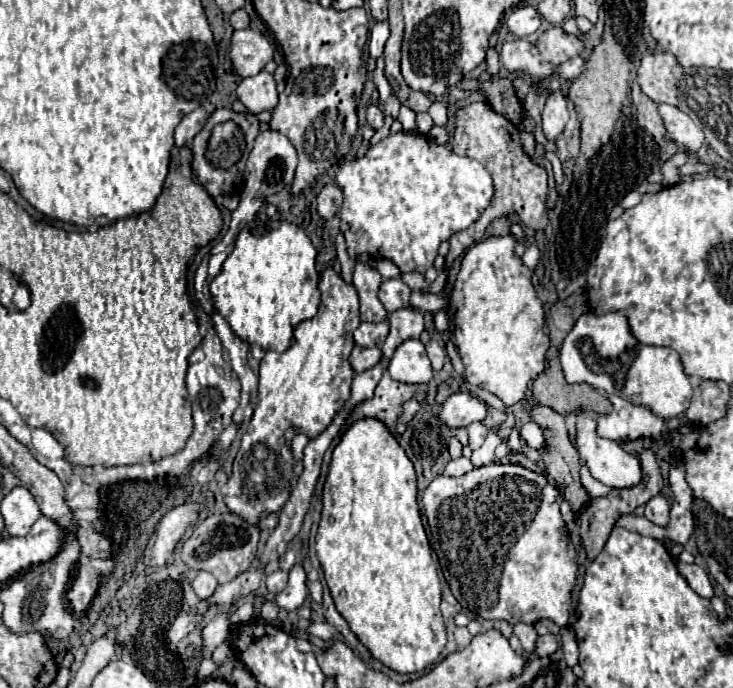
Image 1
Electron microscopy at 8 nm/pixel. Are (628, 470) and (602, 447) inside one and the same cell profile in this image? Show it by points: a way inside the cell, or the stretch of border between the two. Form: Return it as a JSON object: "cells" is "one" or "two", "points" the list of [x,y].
{"cells":"one","points":[[613,463]]}

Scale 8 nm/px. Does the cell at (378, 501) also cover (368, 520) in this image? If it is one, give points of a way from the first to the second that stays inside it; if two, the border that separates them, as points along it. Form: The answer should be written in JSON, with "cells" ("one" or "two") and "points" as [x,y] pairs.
{"cells":"one","points":[[369,511]]}

